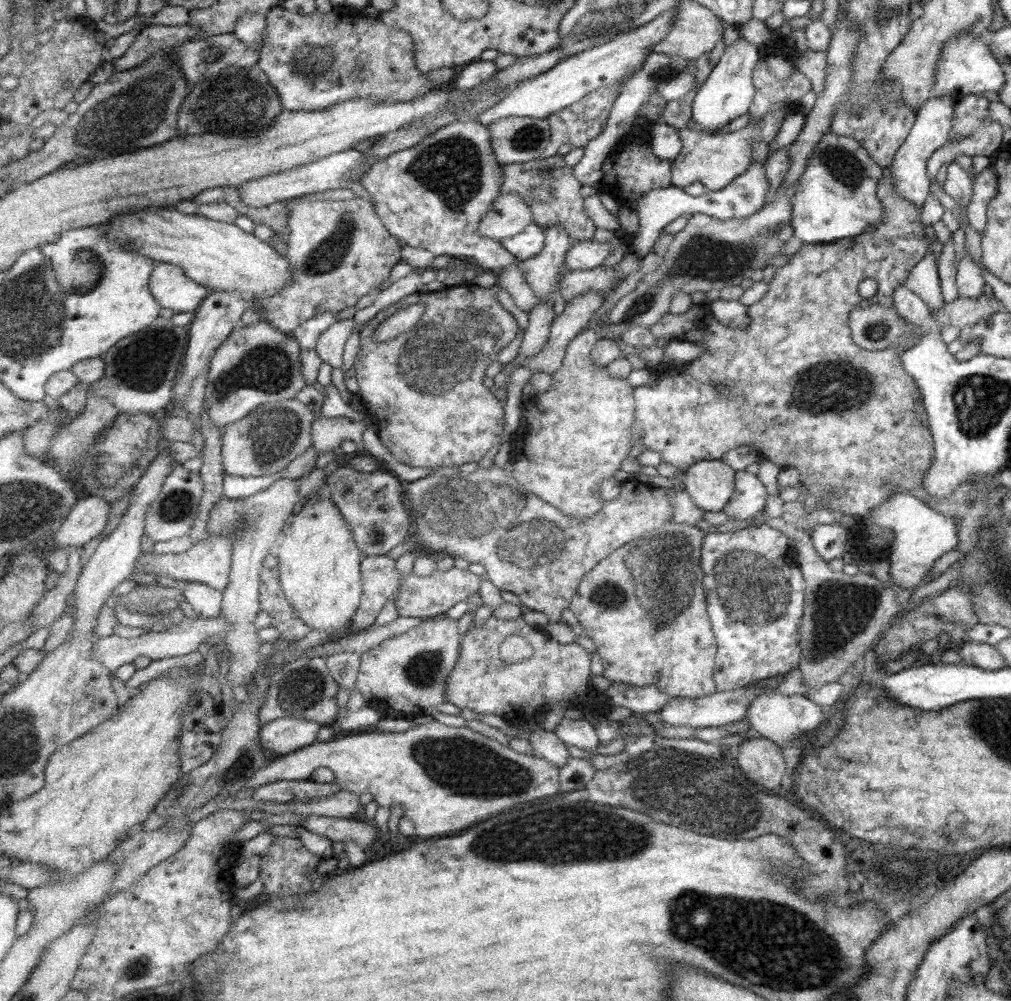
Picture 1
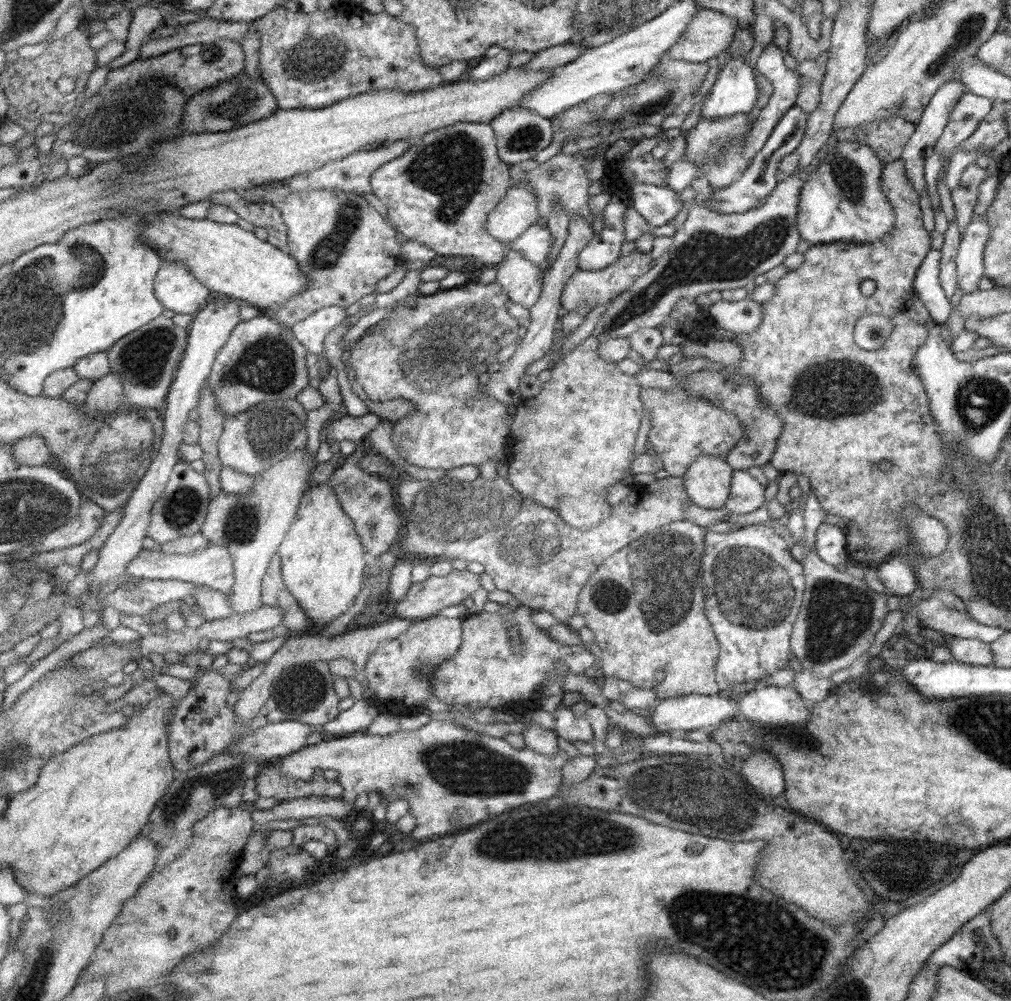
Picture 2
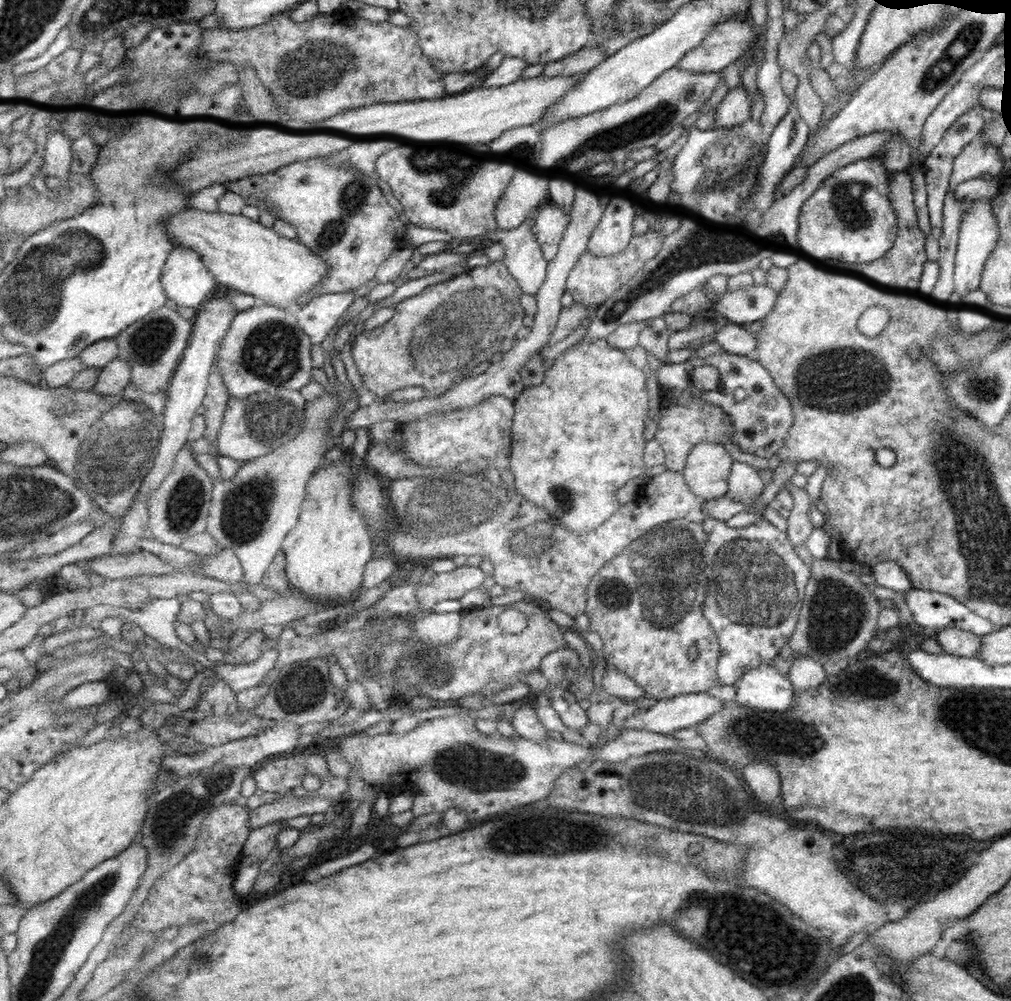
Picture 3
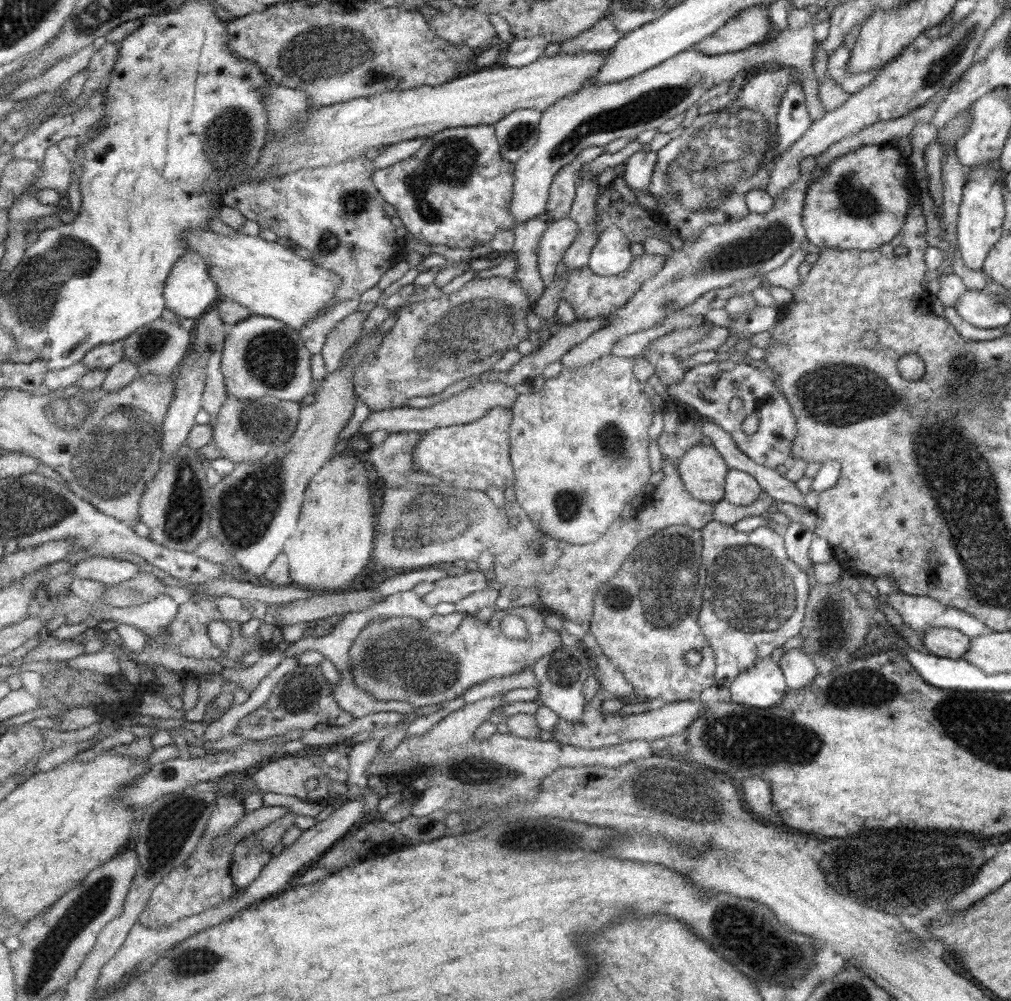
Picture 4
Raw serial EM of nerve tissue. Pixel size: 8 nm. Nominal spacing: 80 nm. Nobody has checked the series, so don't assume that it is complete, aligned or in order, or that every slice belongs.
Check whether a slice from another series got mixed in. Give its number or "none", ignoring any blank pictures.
none

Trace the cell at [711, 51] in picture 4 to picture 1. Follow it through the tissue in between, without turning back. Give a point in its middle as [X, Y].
[696, 30]

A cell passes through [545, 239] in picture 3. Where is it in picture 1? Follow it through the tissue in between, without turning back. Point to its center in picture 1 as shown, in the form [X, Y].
[527, 246]

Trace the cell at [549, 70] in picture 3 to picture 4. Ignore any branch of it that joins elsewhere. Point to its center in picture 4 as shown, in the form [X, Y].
[603, 36]

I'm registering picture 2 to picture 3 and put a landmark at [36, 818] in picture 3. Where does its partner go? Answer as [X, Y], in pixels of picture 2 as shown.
[36, 819]

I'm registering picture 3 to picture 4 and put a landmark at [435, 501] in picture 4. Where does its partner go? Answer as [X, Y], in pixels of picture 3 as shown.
[436, 495]

